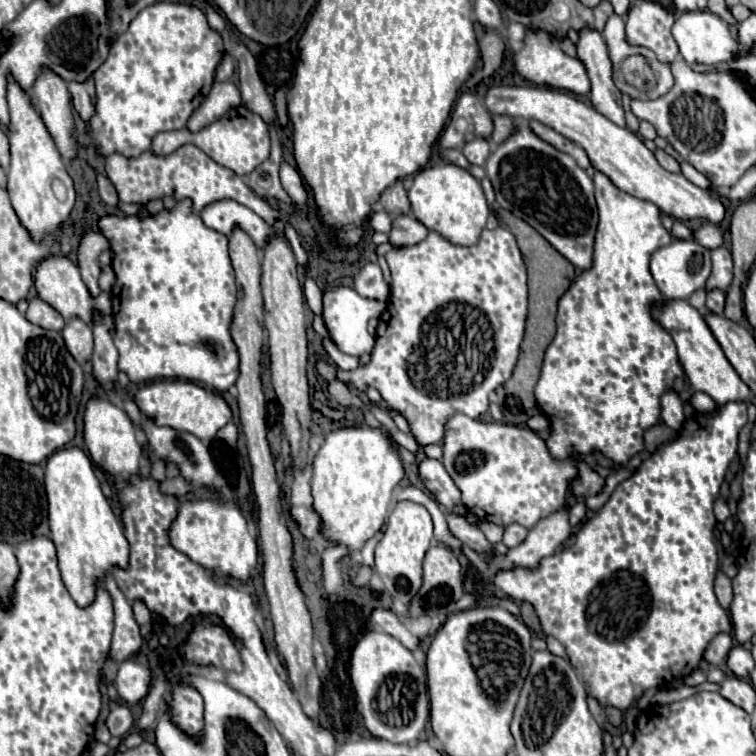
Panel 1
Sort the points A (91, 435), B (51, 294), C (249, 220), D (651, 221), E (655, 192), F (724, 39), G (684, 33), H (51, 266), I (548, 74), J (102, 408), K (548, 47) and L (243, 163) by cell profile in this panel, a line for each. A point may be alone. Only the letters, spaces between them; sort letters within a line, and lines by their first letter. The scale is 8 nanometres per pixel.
A J
B H
C
D
E
F G
I K
L

